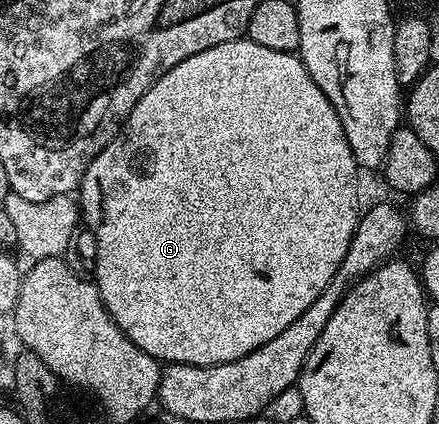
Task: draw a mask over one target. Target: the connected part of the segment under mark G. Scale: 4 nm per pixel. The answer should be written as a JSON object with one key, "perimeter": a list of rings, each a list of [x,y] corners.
{"perimeter":[[[240,39],[229,43],[221,43],[217,47],[209,47],[209,51],[201,51],[197,55],[189,55],[189,59],[181,59],[181,63],[177,63],[177,67],[165,71],[165,75],[158,77],[145,91],[145,95],[141,95],[141,99],[137,99],[133,111],[129,111],[127,120],[123,122],[122,130],[91,160],[79,184],[77,209],[81,217],[83,213],[82,224],[95,236],[97,241],[97,263],[95,264],[93,280],[97,291],[101,295],[101,303],[105,303],[113,323],[117,323],[117,327],[121,327],[121,331],[126,337],[137,347],[141,347],[141,351],[145,351],[145,355],[155,357],[161,363],[173,365],[233,363],[237,359],[257,351],[257,347],[269,343],[269,339],[277,339],[277,335],[281,335],[281,331],[285,331],[285,327],[289,327],[289,323],[293,323],[293,319],[305,315],[305,311],[309,311],[309,307],[313,307],[313,299],[317,299],[317,295],[321,295],[321,291],[325,291],[325,287],[329,287],[333,275],[337,275],[337,267],[341,267],[341,259],[345,259],[345,251],[349,251],[349,243],[353,239],[355,228],[361,216],[361,208],[359,209],[359,176],[361,176],[361,173],[356,166],[353,151],[349,147],[349,139],[345,139],[343,124],[333,107],[333,103],[329,103],[329,99],[325,99],[321,87],[317,87],[317,83],[313,83],[309,71],[295,53],[269,51],[269,47],[261,47],[252,41]]]}

